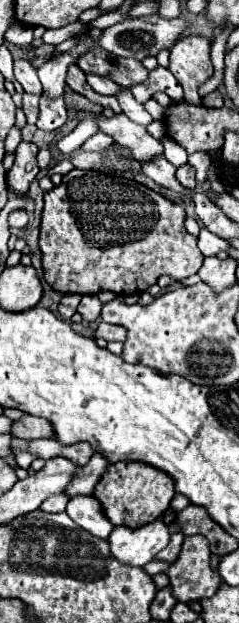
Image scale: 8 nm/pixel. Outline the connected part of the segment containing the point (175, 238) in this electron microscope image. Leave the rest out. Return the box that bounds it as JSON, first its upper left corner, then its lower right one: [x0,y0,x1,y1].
[39,169,203,295]

